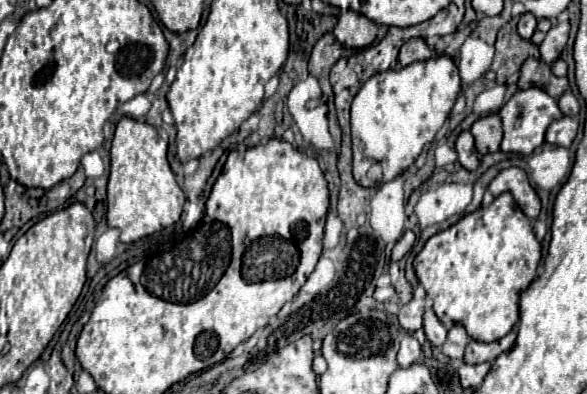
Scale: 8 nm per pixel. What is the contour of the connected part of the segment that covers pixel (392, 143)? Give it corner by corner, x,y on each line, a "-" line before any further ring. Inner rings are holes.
433,57
417,61
399,71
383,71
373,75
351,103
351,137
353,137
353,175
361,187
369,187
367,171
373,163
395,161
397,167
407,171
415,165
417,157
431,143
437,131
445,125
461,79
455,63
449,57

